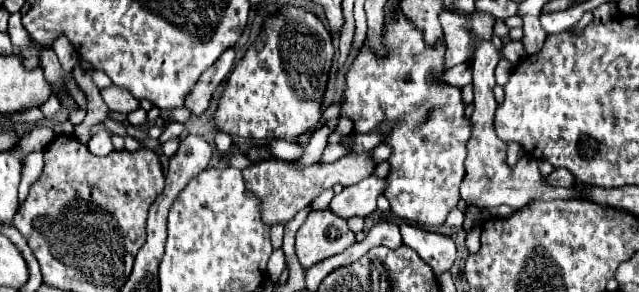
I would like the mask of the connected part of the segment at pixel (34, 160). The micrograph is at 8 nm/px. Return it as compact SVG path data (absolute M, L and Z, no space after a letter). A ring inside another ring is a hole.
M31 153L29 157L25 157L25 161L23 161L23 179L21 179L21 185L19 185L19 205L27 199L29 187L41 175L41 171L43 171L43 153Z

